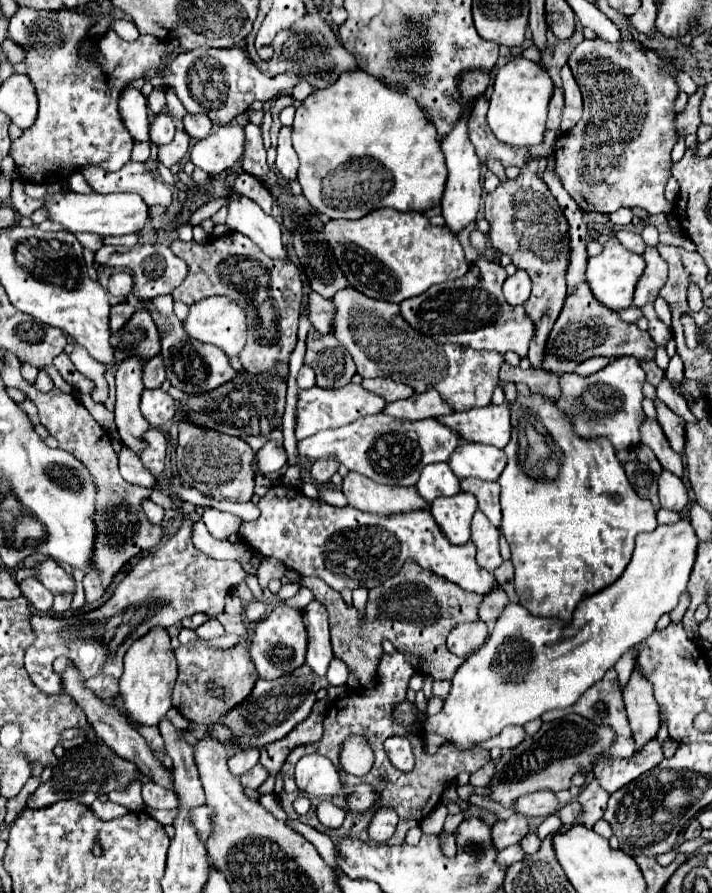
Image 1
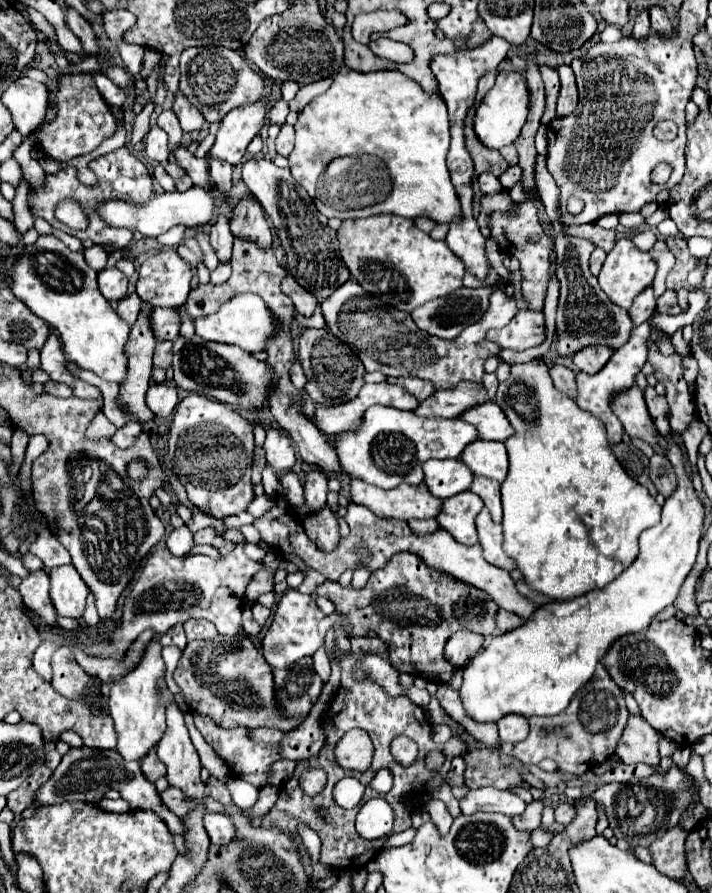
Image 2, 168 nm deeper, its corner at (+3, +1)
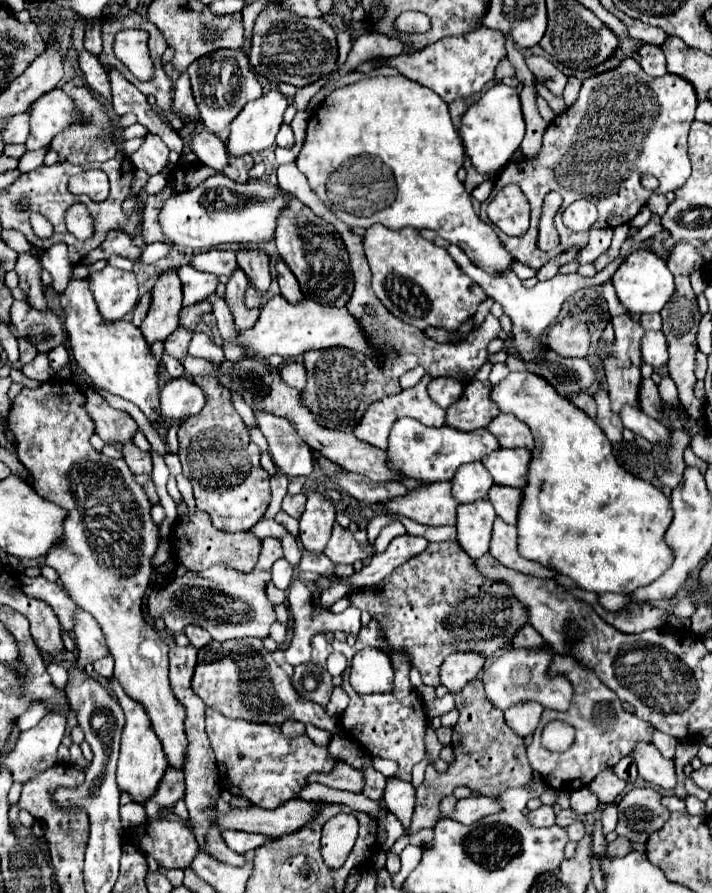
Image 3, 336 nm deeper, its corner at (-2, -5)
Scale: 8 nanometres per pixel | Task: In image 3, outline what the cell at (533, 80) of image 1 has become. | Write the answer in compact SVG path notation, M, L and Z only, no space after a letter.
M503 82L491 86L477 104L467 108L467 112L461 118L461 140L465 144L465 152L481 174L489 174L503 168L503 164L507 164L511 154L519 148L523 136L525 120L519 92L517 88L507 86Z

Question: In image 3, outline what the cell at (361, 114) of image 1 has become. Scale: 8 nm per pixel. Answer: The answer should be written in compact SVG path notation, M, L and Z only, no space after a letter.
M405 76L367 78L333 90L311 114L307 138L295 164L319 200L347 226L369 228L379 222L393 230L407 226L417 230L429 228L451 244L457 244L477 266L491 274L509 270L515 260L499 242L495 228L475 214L469 192L457 180L457 170L463 166L463 144L451 124L447 104L435 92Z

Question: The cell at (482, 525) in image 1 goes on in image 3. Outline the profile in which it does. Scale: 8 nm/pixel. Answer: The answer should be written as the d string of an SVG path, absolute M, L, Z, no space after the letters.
M495 518L489 552L503 566L507 566L511 570L517 570L521 574L529 574L529 576L537 576L537 578L553 578L555 576L553 570L519 556L519 552L517 552L517 530L515 530L515 526L505 524L501 518Z

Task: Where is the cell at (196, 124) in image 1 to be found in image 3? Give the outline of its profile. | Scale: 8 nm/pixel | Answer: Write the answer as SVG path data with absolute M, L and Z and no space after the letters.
M181 74L179 80L175 82L173 110L177 114L183 114L185 118L189 118L193 122L199 122L201 120L199 110L195 108L195 100L193 100L193 94L191 94L191 84L189 84L189 76L187 74Z

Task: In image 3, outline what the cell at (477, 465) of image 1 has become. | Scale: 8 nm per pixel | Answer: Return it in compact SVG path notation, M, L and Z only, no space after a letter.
M499 448L491 452L491 456L485 456L481 462L485 468L489 468L495 484L523 488L529 458L531 454L527 448Z

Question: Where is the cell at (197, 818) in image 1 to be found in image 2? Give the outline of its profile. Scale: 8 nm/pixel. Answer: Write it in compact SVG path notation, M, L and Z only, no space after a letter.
M206 814L204 826L212 844L228 844L236 834L236 826L224 814Z

